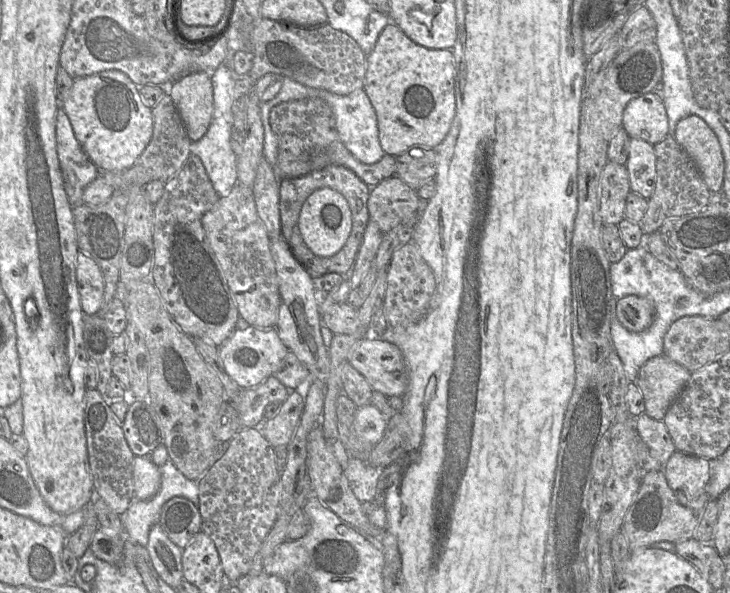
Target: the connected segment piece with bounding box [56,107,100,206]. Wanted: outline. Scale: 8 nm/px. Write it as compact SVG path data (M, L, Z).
M62 107L56 113L56 148L68 200L72 206L81 204L85 187L100 175L100 170L77 141Z

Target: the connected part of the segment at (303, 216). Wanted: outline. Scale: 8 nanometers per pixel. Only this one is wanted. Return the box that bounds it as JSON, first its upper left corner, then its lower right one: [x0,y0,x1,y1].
[298,187,352,257]

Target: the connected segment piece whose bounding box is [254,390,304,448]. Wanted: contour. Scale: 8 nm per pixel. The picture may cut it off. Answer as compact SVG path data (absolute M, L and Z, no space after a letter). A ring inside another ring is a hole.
M290 391L279 413L254 428L259 430L274 448L287 446L298 426L303 409L304 398L297 391Z

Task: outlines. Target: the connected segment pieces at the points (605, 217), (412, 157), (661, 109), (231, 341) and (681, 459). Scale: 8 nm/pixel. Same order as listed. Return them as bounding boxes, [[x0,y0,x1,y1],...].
[[599,161,630,225],[394,146,436,191],[622,92,668,146],[219,328,289,388],[663,451,712,499]]

